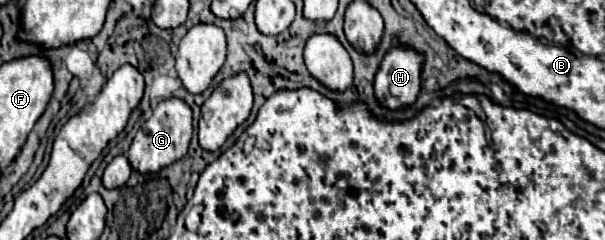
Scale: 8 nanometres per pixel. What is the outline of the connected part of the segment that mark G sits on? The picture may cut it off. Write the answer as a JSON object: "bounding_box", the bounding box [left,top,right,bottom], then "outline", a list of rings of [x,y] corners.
{"bounding_box":[129,97,193,173],"outline":[[[177,97],[165,99],[155,107],[153,115],[137,131],[137,135],[131,143],[131,149],[129,149],[129,161],[131,161],[133,169],[139,173],[155,173],[155,171],[175,163],[177,159],[185,157],[191,135],[193,135],[191,107],[183,99],[177,99]]]}

